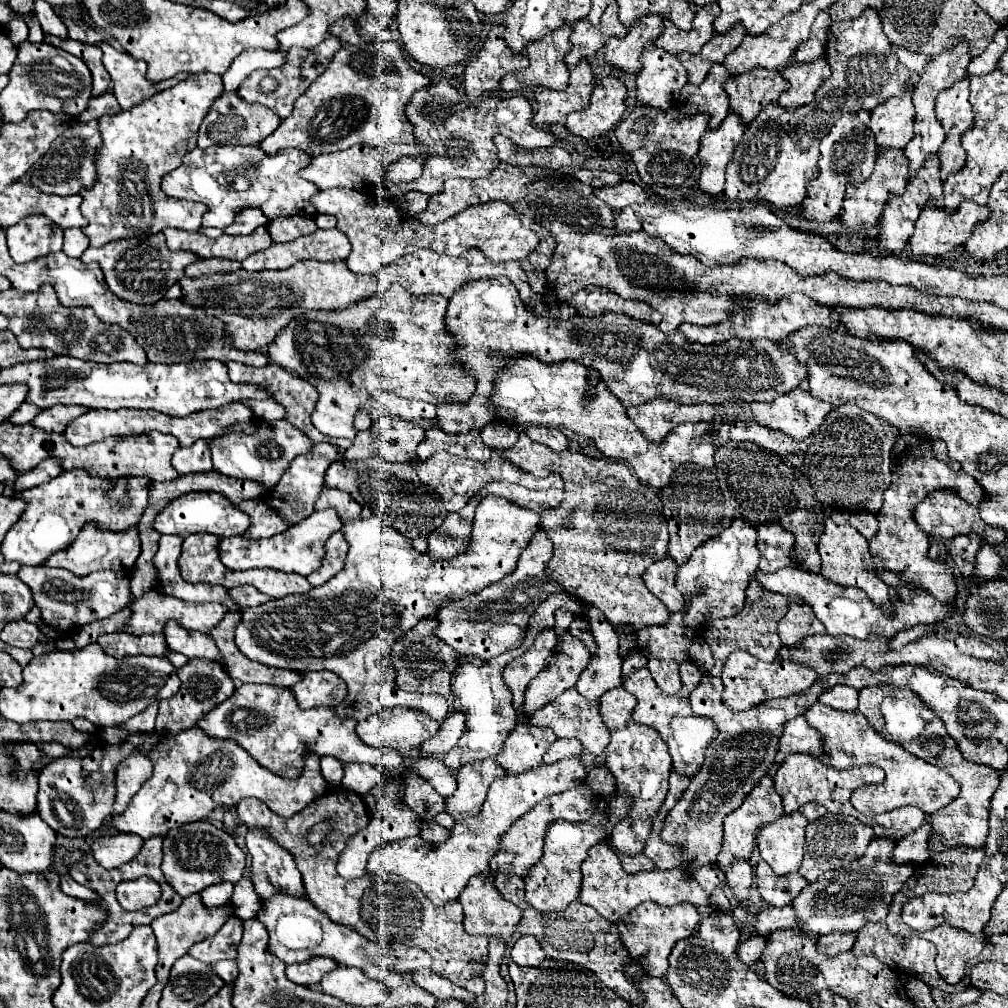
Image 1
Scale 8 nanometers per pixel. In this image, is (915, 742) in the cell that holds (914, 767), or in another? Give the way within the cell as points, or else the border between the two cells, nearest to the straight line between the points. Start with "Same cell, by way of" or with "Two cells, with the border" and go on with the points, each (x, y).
Two cells, with the border (877, 732), (882, 735), (882, 738), (899, 744), (910, 754), (915, 754), (918, 758), (945, 770), (953, 778)

